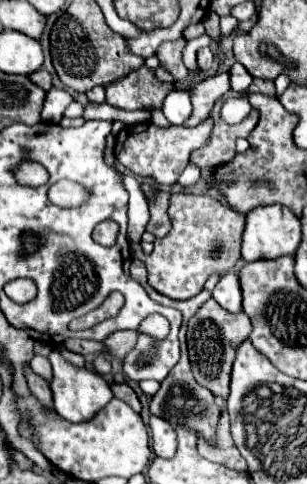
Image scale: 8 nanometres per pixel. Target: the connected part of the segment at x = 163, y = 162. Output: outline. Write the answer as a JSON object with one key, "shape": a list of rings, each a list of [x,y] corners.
{"shape":[[[204,119],[196,127],[170,127],[170,129],[160,129],[152,123],[138,123],[138,125],[126,125],[118,137],[116,137],[116,147],[114,155],[122,167],[132,171],[138,177],[152,177],[158,185],[172,185],[188,165],[190,153],[202,145],[206,145],[212,137],[214,121]]]}

